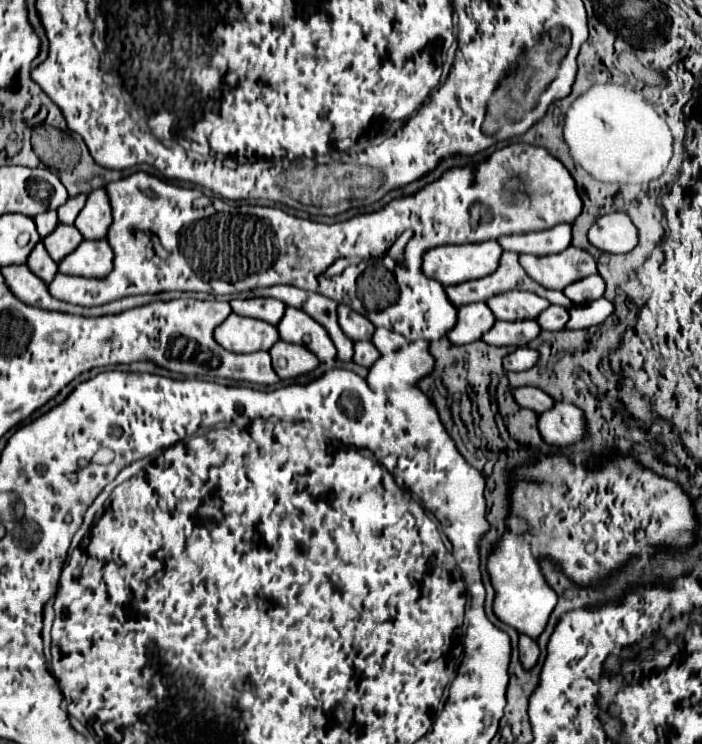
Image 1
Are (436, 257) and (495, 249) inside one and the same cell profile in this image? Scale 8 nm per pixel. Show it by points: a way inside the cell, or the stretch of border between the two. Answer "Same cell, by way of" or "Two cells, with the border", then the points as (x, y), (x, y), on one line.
Same cell, by way of (435, 255)

